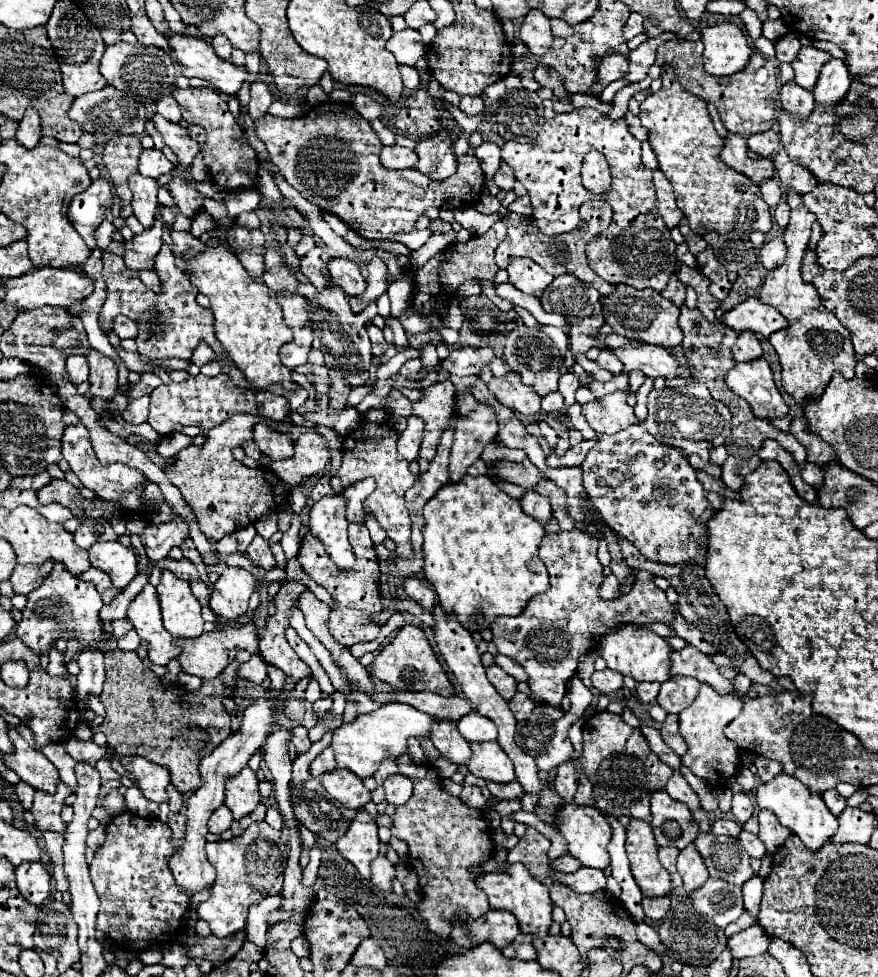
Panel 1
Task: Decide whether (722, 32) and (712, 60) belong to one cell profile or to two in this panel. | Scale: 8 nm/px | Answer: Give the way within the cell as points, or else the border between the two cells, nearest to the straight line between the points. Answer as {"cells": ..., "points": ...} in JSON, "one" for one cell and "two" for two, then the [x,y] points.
{"cells":"one","points":[[713,46]]}

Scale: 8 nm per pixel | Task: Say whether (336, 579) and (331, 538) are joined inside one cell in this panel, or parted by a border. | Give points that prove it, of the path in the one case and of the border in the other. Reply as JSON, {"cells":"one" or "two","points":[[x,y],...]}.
{"cells":"two","points":[[308,532],[321,540],[327,555],[337,566],[347,570],[355,564],[355,554],[348,538],[348,524]]}

